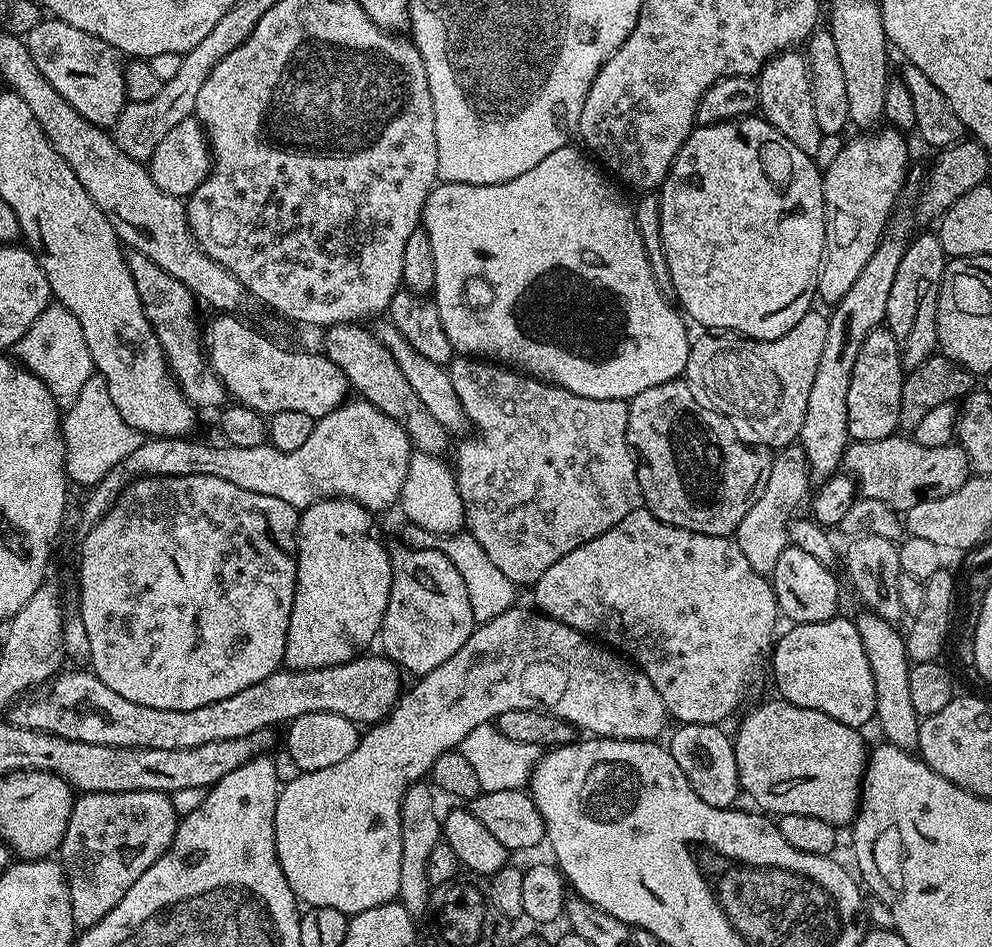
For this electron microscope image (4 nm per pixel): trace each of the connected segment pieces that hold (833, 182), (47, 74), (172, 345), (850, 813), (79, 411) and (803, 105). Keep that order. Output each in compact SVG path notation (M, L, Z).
M884 126L856 135L860 136L849 139L834 162L822 172L826 234L816 294L828 306L846 298L858 274L870 262L870 254L880 245L888 222L893 219L892 207L904 188L904 175L908 172L908 144L903 131Z
M55 18L41 19L40 24L28 32L26 43L34 66L42 70L42 78L46 78L82 118L105 130L115 125L126 97L124 64L121 53L114 46L102 42L102 38L94 34L86 34L86 30L78 30L78 26L70 26L70 22Z
M128 248L124 257L126 266L130 268L130 278L134 278L138 298L142 300L142 310L162 346L164 357L168 360L168 369L178 382L182 394L197 410L216 407L219 409L225 403L226 393L224 384L216 377L204 354L198 324L196 328L196 307L198 307L196 297L189 288L182 286L182 282L178 282L178 278L166 274L162 266L154 266L154 262L146 258L146 254Z
M783 698L775 699L746 713L744 721L734 731L732 745L743 795L749 796L757 804L753 804L757 809L776 818L786 814L807 814L837 826L851 825L862 799L864 769L868 766L870 751L869 745L864 745L860 737L861 729L846 726L825 712L794 706Z
M94 372L82 386L74 406L68 408L61 419L64 440L64 466L71 483L89 488L101 481L126 456L141 444L143 435L135 431L122 418L111 401L106 380Z
M800 50L779 52L764 63L764 68L755 77L758 90L759 115L763 116L782 138L790 138L798 150L814 157L818 151L819 138L822 135L818 118L814 115L814 98L812 97L812 76L808 73L805 53Z

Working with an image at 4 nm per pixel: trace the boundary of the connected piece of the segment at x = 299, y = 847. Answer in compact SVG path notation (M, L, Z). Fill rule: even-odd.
M513 606L507 608L502 614L498 614L492 620L477 623L476 629L466 638L462 650L450 654L442 666L434 666L425 676L415 681L412 689L405 691L396 701L392 711L380 721L371 725L361 735L358 746L348 757L342 758L334 766L326 766L326 770L314 770L313 772L300 772L292 781L285 783L280 789L280 797L274 810L274 838L276 839L276 853L278 862L282 866L282 874L286 874L286 882L290 882L290 890L294 890L297 901L305 905L321 908L330 906L334 910L342 910L349 914L355 914L362 910L370 910L374 906L391 904L400 894L400 875L402 874L402 798L410 784L423 781L431 773L434 762L444 752L459 749L462 738L470 734L470 730L478 730L478 726L495 721L498 714L506 714L506 710L538 710L548 712L552 716L562 718L568 724L574 725L581 733L592 738L605 740L654 740L659 741L665 735L664 723L669 723L670 717L664 710L662 698L658 698L658 690L654 690L654 682L646 678L641 668L637 668L631 660L617 654L611 647L589 638L585 633L574 630L554 618L544 615L539 610L531 607L520 608Z

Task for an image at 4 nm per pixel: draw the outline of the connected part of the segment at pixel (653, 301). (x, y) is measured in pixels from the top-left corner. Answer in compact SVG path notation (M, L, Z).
M569 146L554 150L554 154L546 154L546 158L542 158L538 166L526 170L526 174L518 174L518 178L510 178L501 184L437 183L426 198L422 217L424 233L430 238L430 247L434 250L434 299L442 318L442 330L446 330L446 338L450 338L453 353L507 366L586 398L629 401L650 386L683 377L690 347L689 325L674 307L673 301L658 286L654 270L650 270L646 246L642 246L642 238L638 234L633 205L627 204L612 189L613 181L577 148Z

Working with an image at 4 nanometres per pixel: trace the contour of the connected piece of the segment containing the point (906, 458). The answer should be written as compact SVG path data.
M904 434L881 440L858 440L849 443L844 451L843 471L856 481L860 496L878 498L907 514L918 502L954 494L969 478L968 455L953 442L946 446L922 446Z

